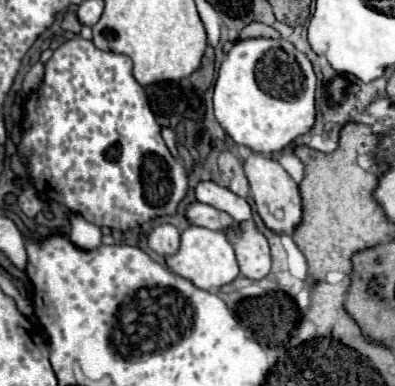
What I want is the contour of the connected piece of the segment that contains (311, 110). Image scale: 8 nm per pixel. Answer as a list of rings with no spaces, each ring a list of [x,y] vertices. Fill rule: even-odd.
[[[281,37],[279,39],[247,39],[247,41],[237,41],[233,45],[233,49],[227,53],[225,61],[221,63],[221,67],[219,67],[219,75],[217,75],[217,81],[215,81],[215,93],[213,93],[213,105],[215,105],[215,117],[217,117],[217,121],[221,123],[221,127],[225,129],[225,133],[235,143],[247,145],[249,149],[255,147],[253,151],[261,153],[261,155],[277,153],[283,147],[287,147],[289,143],[293,143],[299,135],[305,135],[313,127],[313,123],[315,123],[315,73],[313,73],[313,65],[311,65],[311,61],[303,53],[297,55],[297,49],[289,41],[285,41]]]

